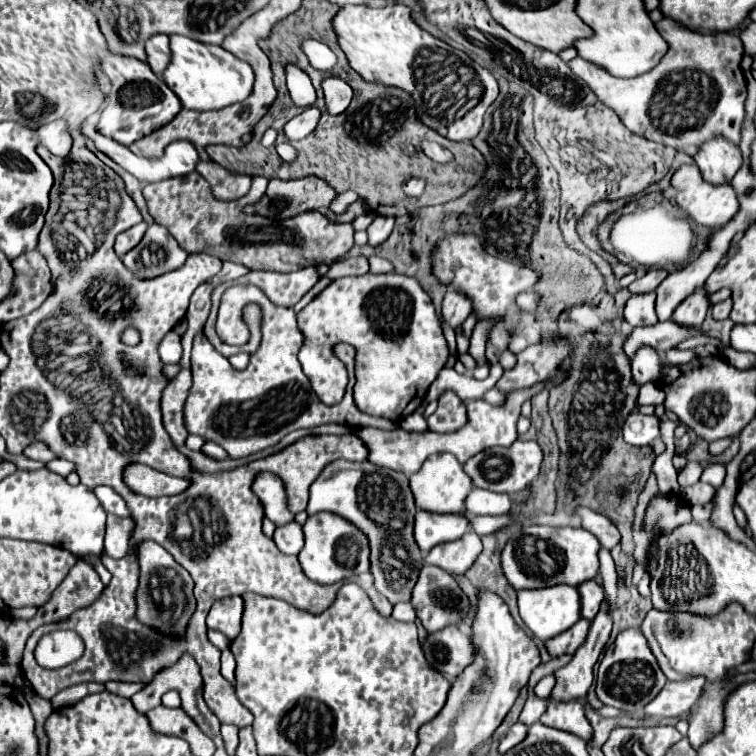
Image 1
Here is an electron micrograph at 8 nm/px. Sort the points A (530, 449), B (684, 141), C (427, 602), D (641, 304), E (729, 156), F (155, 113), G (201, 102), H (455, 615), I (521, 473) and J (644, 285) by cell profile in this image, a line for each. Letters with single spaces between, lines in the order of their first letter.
A I
B
C H
D
E
F
G
J

